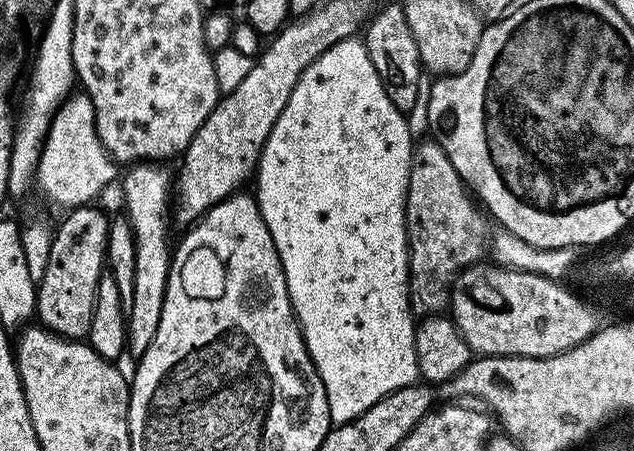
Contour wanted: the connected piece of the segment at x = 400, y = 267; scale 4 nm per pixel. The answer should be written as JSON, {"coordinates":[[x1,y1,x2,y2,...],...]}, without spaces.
{"coordinates":[[353,36,335,42,326,52,315,58,302,72,298,84,290,92,290,100,286,100,286,108,278,116,270,136,260,152,258,169,254,174,254,197,260,205,262,220,266,220,266,228,270,228,270,236,274,240,274,248,280,257,280,263,286,276,288,298,292,302,292,311,300,324,300,332,304,336,304,346,312,357,315,377,320,377,324,385,324,398,328,401,328,414,332,422,341,424,362,416,367,409,388,393,396,389,415,385,420,378,420,369,416,359,416,328,413,311,410,309,410,287,408,285,408,225,404,222,404,205,408,195,408,181,412,171,414,157,414,141,412,130,408,127,405,111,398,109,386,96,386,88,382,88,382,80,378,72,374,72,374,64,370,64,370,56,366,52,363,41]]}

